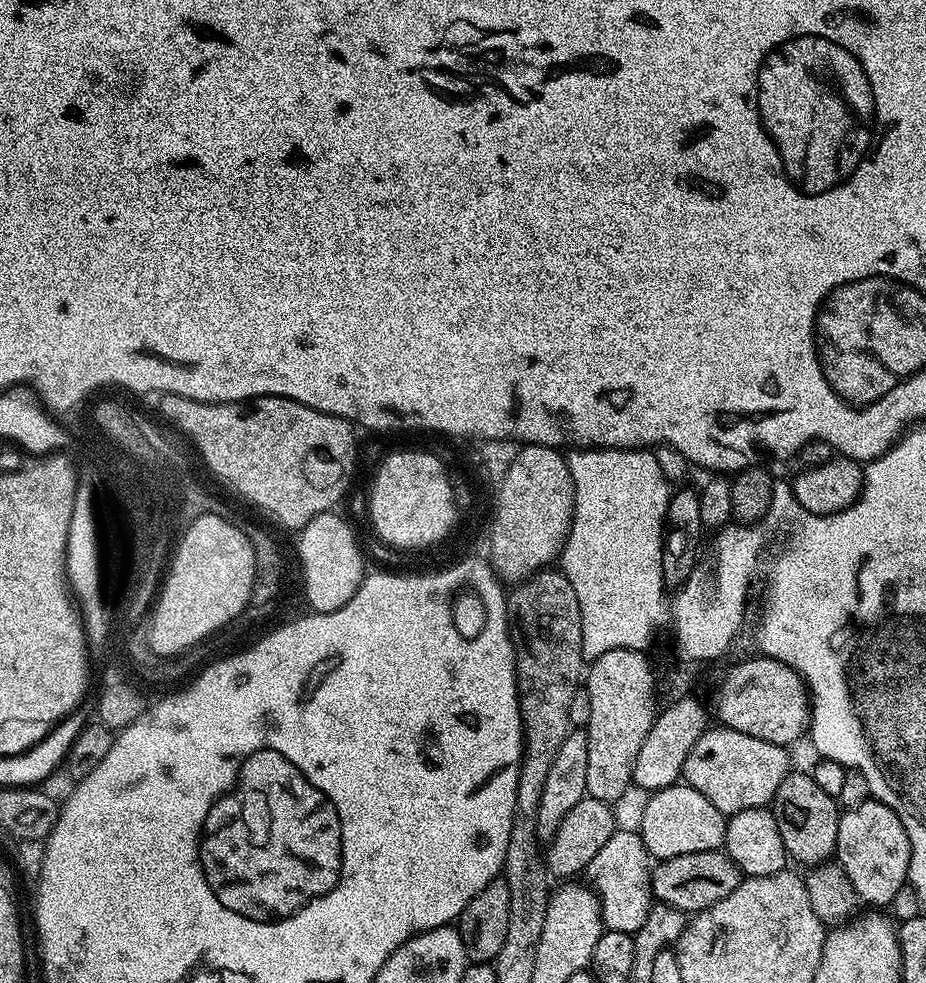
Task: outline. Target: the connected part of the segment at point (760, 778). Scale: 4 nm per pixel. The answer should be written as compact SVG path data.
M709 727L698 742L686 754L682 773L683 783L689 784L714 805L719 812L728 808L750 810L771 805L772 796L778 790L778 782L790 770L785 745L762 742L762 738L750 738L733 728Z

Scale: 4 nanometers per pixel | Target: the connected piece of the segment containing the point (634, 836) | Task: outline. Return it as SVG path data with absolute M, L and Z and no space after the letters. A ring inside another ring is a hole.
M621 827L610 838L610 842L606 842L602 850L598 850L594 862L590 862L586 869L586 876L589 876L587 879L591 887L600 898L600 915L604 918L607 931L635 934L642 922L646 922L646 914L654 903L652 870L653 865L639 831L632 829L631 832L630 829Z

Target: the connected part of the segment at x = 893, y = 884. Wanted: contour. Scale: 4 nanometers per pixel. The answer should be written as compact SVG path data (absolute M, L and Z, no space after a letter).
M875 798L861 802L856 808L849 808L838 822L835 859L846 870L846 878L854 886L857 897L868 906L891 905L894 893L908 883L910 866L910 838L903 822L890 806L881 804Z

